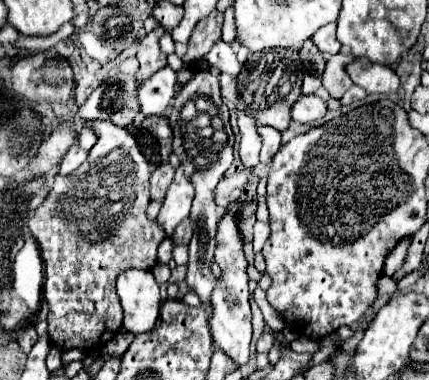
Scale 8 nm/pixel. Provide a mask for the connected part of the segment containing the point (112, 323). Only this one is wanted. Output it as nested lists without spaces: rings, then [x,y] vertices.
[[[111,121],[87,123],[99,133],[87,161],[69,175],[55,175],[55,183],[45,201],[27,215],[27,227],[35,237],[45,265],[45,299],[49,305],[49,339],[59,351],[85,349],[99,353],[121,331],[121,305],[115,293],[117,275],[123,269],[153,269],[157,247],[165,239],[157,221],[147,217],[149,207],[149,161],[139,151],[135,137]]]

